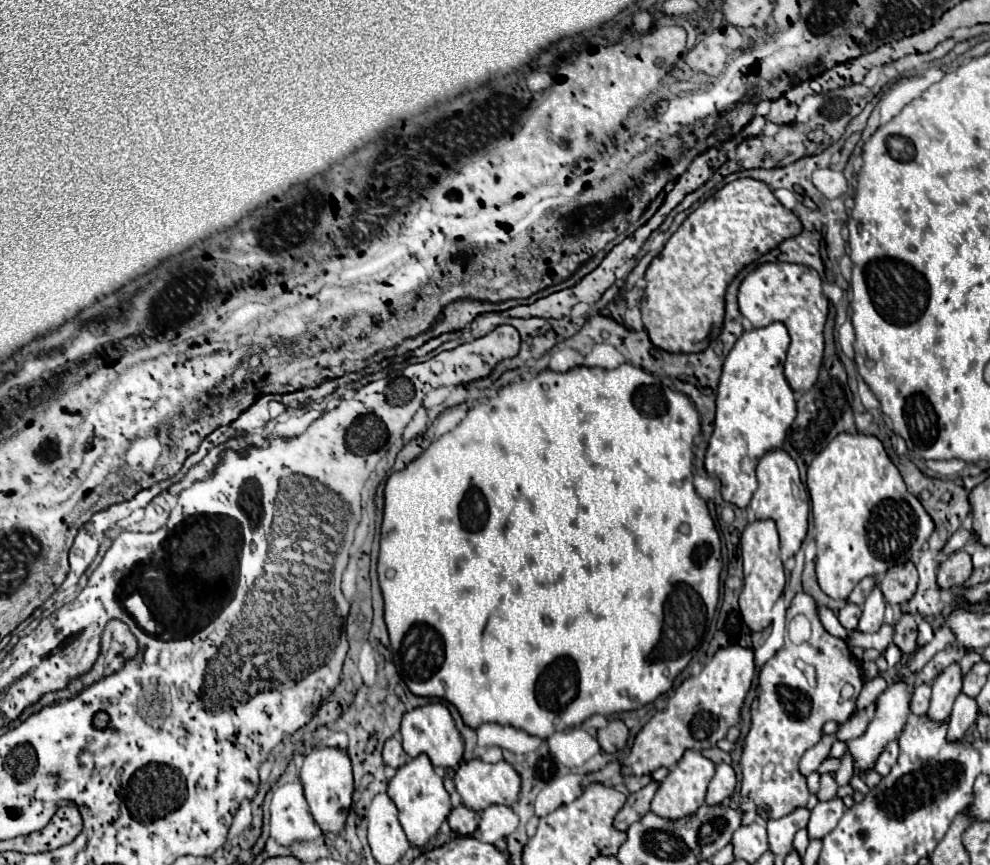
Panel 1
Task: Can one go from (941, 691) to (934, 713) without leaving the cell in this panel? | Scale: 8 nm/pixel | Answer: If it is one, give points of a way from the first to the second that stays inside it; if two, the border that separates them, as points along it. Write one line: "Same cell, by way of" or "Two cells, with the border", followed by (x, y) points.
Same cell, by way of (938, 702)

